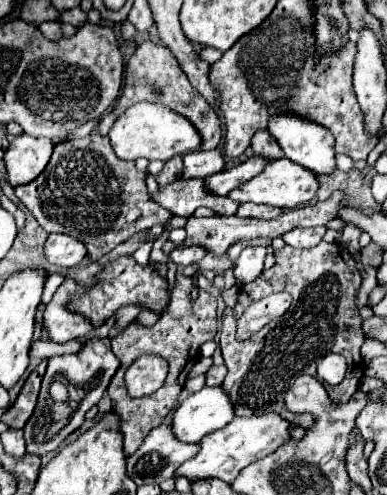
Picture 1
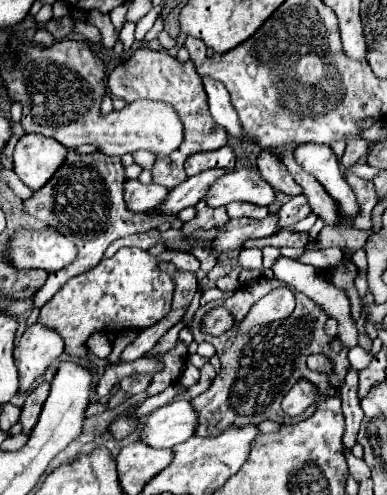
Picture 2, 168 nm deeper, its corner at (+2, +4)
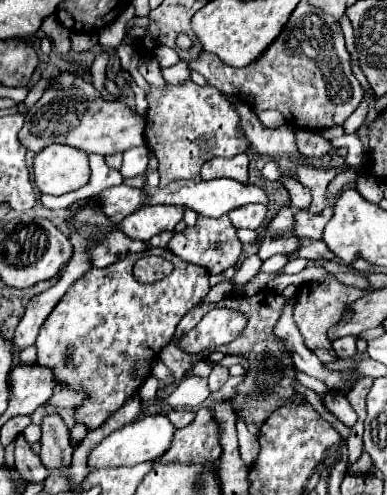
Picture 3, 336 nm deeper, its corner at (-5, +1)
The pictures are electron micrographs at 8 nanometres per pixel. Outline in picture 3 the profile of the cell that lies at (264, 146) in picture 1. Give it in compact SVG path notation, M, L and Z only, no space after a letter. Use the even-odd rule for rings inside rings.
M281 177L279 179L283 183L283 187L289 191L289 197L291 197L291 203L293 207L299 207L299 209L307 209L309 203L311 203L311 193L305 185L301 185L299 181L291 181L291 179L285 179Z

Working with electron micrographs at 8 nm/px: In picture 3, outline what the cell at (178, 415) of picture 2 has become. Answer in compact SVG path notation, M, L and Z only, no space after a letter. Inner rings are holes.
M147 415L141 421L125 425L123 429L105 437L103 443L91 451L89 465L91 467L123 467L123 465L129 467L149 459L159 459L171 447L175 431L177 427L169 421L167 415Z

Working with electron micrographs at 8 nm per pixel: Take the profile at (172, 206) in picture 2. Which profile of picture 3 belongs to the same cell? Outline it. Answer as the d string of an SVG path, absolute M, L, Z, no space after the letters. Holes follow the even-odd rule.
M147 205L121 221L119 229L133 239L149 241L161 231L173 231L173 227L183 219L185 209L187 207L183 205Z

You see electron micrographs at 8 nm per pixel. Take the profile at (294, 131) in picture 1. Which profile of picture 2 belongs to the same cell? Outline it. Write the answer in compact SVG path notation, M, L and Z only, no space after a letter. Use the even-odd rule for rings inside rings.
M302 144L296 148L294 158L298 164L310 172L322 186L324 190L332 196L332 200L338 204L338 214L340 222L338 226L352 226L354 218L360 214L360 204L348 186L336 154L330 150L330 146L324 144Z

